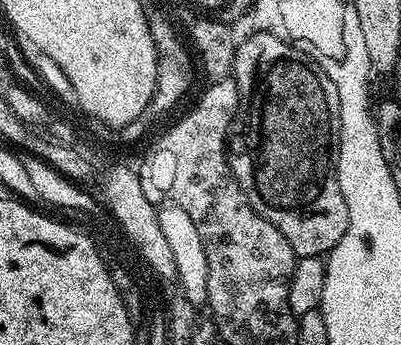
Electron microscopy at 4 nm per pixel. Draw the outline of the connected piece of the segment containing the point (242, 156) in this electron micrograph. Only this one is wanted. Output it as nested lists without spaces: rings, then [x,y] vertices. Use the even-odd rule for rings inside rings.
[[[263,31],[250,33],[237,44],[232,77],[238,86],[238,111],[228,136],[230,171],[240,189],[244,189],[252,209],[284,233],[295,256],[325,256],[348,229],[348,205],[344,205],[338,180],[340,97],[332,77],[304,51]]]

